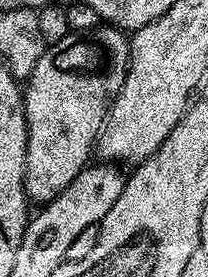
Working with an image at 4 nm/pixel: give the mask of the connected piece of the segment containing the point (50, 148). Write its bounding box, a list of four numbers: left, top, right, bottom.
[22,23,130,202]

